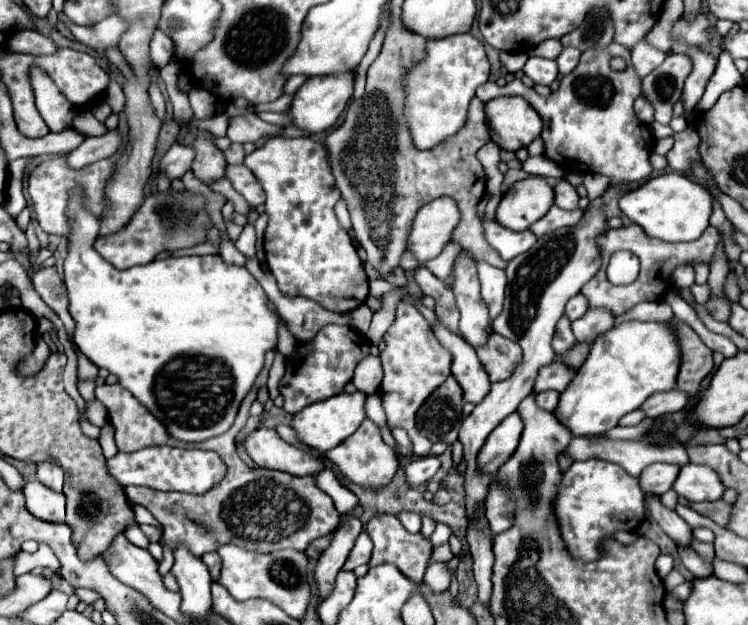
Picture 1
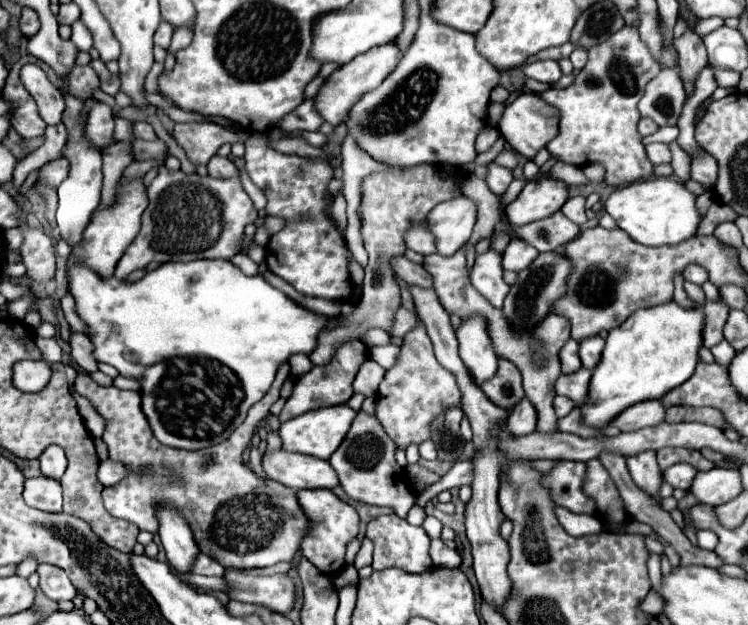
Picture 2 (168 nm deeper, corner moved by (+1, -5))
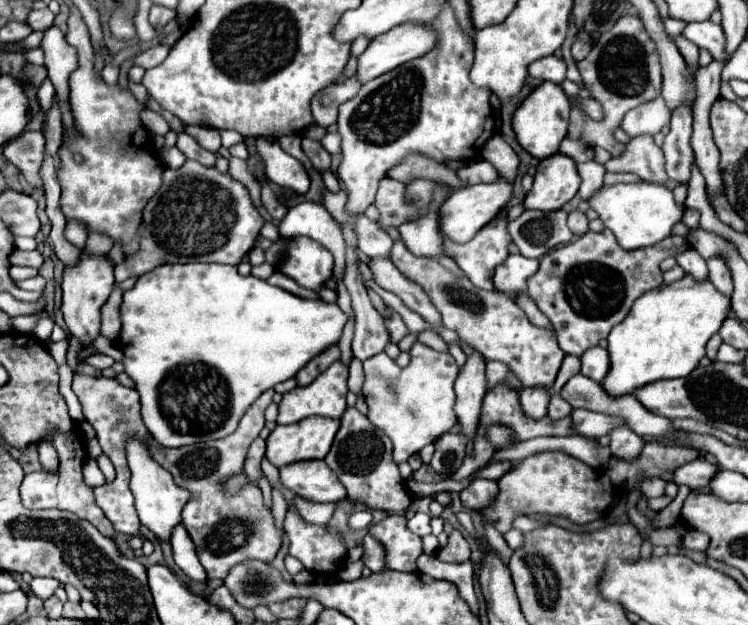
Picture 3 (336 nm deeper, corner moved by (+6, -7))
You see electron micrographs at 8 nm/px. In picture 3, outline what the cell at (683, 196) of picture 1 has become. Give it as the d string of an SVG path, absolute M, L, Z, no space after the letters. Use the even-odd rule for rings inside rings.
M643 180L635 184L613 184L601 188L589 198L589 204L599 214L605 228L609 228L615 234L617 242L625 250L645 248L665 240L667 236L671 236L673 226L681 222L685 210L681 204L675 202L673 192L667 186Z

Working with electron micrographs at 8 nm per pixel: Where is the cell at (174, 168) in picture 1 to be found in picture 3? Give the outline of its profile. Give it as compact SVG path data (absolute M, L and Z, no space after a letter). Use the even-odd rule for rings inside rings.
M183 124L183 132L193 136L197 140L197 144L209 152L217 152L221 148L221 138L219 138L219 132L217 130L207 130L207 128L201 128L201 126L189 126L189 124Z

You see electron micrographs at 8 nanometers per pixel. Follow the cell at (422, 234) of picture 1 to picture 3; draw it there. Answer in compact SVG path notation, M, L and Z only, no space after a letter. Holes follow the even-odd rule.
M499 178L497 184L475 184L461 190L455 190L441 206L441 232L455 244L469 242L487 222L491 222L501 208L511 200L513 186Z

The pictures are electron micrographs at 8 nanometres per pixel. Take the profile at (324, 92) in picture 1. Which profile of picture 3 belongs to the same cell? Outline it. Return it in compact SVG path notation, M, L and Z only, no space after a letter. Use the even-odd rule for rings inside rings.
M405 24L405 26L397 26L377 38L371 40L371 44L367 46L367 50L363 54L359 54L359 60L357 60L357 78L361 84L381 76L381 74L387 74L391 72L393 68L409 62L409 60L415 60L419 56L423 56L423 52L427 52L429 48L435 48L437 40L435 40L435 32L429 28L429 26L415 26L415 24Z

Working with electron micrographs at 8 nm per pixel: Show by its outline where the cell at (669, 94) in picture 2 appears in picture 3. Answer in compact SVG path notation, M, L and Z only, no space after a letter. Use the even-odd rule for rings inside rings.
M661 96L649 100L647 104L641 104L639 108L633 108L631 112L627 112L627 116L623 118L621 128L631 136L639 136L639 134L657 134L661 132L663 126L667 126L671 120L671 112L669 106L665 104L665 100Z

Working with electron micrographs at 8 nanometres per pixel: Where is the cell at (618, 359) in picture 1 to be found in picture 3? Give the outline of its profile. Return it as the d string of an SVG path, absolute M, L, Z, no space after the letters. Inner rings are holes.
M691 276L673 284L663 284L641 296L641 300L633 304L629 316L609 332L607 352L611 366L601 382L603 390L619 398L657 380L689 376L705 356L707 340L721 328L729 304L731 300L721 296L709 280L697 284Z

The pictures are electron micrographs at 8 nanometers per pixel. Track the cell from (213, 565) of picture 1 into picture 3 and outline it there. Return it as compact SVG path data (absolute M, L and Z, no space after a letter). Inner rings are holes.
M179 524L171 536L171 546L173 546L173 556L175 556L175 564L191 578L197 582L207 582L209 576L205 574L203 564L197 558L195 546L191 536L187 534L187 530Z

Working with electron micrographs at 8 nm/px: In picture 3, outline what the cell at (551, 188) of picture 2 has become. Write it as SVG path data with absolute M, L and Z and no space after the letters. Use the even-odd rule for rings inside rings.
M553 154L539 162L533 188L527 192L525 210L555 212L567 204L579 190L579 174L569 156Z

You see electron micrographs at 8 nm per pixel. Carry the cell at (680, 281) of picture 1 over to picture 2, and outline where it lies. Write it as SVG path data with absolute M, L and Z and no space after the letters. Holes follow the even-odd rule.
M690 264L690 266L686 266L686 270L684 270L682 274L684 274L684 280L694 282L694 284L698 284L698 286L702 286L704 282L708 282L708 274L706 274L706 270L704 270L702 266Z

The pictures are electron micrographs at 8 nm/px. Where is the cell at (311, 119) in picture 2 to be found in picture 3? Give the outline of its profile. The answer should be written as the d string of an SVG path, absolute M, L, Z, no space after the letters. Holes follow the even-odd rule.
M353 76L349 80L345 80L343 84L331 84L327 88L323 88L321 92L317 92L311 100L311 114L313 120L317 120L319 126L327 128L337 120L337 108L339 104L343 104L345 100L349 100L357 90L361 88L359 80Z

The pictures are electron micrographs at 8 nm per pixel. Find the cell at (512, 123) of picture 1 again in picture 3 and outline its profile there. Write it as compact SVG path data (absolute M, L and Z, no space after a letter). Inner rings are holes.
M543 82L537 86L515 110L513 114L513 132L517 136L517 142L525 152L529 152L533 158L543 160L549 158L557 152L561 140L565 138L567 132L567 122L569 122L569 100L565 92L561 90L559 84L553 82Z

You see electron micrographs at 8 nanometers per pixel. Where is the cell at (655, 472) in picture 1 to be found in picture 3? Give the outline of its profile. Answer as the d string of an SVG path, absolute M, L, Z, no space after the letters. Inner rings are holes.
M699 458L695 462L687 462L683 466L679 466L675 472L673 472L673 482L677 486L685 484L689 486L691 490L697 490L697 488L705 488L709 484L709 480L713 478L713 472L717 472L717 468L713 464L709 464L707 460Z

